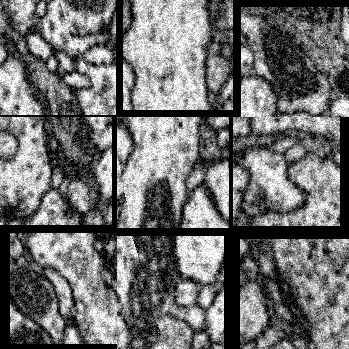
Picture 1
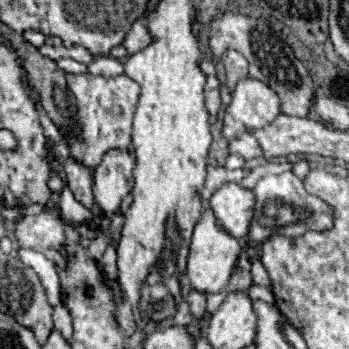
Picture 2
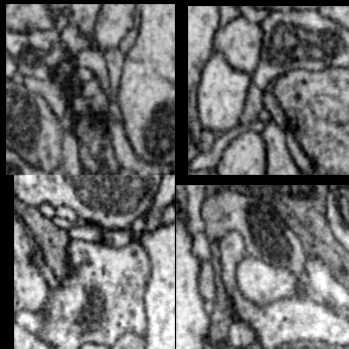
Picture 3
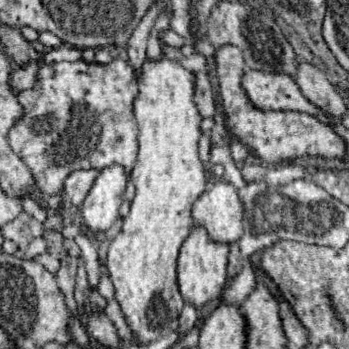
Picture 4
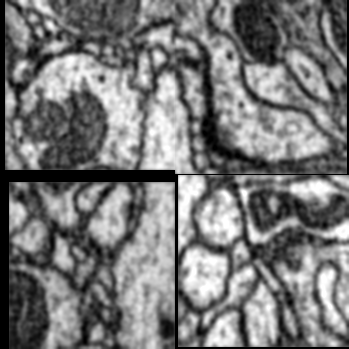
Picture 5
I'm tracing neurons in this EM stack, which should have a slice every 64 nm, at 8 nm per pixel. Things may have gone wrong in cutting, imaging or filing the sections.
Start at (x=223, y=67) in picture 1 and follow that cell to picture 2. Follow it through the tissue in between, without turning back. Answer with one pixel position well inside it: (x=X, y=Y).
(x=213, y=103)

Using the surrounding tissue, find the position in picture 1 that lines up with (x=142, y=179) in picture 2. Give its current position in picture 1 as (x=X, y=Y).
(x=133, y=163)

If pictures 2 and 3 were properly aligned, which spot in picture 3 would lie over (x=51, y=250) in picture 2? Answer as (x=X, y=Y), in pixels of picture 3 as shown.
(x=56, y=79)

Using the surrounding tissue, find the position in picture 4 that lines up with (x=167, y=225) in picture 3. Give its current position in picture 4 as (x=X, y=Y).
(x=153, y=46)

